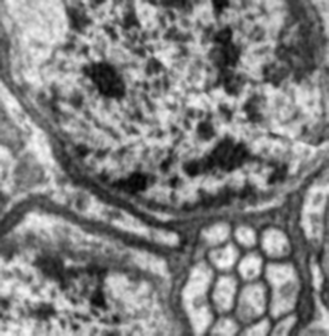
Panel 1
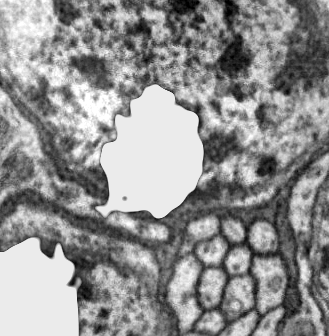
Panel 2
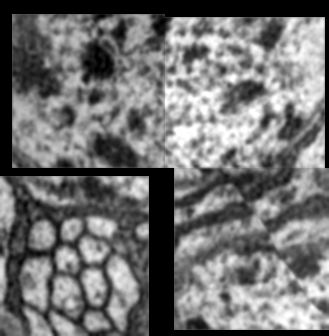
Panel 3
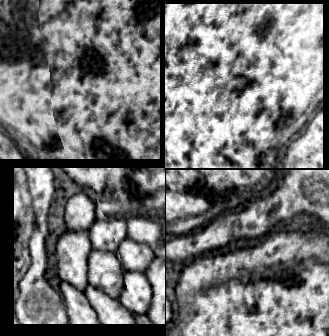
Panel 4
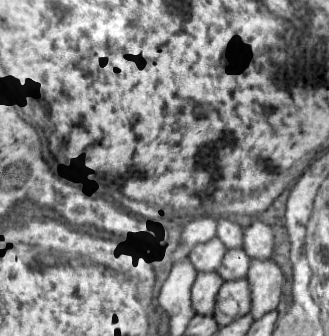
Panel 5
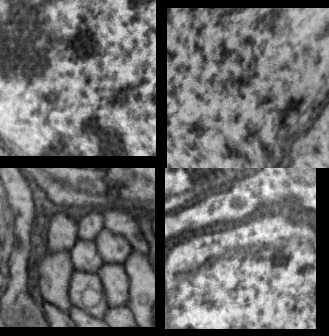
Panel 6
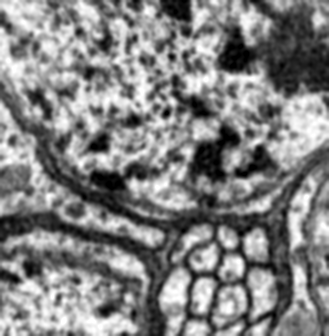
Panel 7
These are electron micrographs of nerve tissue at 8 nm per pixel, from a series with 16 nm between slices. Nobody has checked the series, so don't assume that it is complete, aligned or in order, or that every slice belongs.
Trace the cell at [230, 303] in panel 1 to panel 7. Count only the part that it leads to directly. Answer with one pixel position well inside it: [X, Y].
[203, 292]

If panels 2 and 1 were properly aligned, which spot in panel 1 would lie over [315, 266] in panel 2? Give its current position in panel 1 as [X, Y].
[326, 273]

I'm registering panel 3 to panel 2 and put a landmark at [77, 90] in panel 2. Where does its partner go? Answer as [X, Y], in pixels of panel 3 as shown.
[255, 116]

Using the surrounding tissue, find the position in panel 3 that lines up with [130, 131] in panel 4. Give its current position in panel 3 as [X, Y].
[135, 130]

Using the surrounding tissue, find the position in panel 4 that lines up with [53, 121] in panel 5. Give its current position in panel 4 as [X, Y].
[271, 139]

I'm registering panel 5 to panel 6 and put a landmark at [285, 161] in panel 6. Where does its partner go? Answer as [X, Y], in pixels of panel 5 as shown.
[45, 153]

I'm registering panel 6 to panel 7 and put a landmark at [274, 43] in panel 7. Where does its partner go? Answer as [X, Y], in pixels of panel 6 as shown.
[45, 30]

